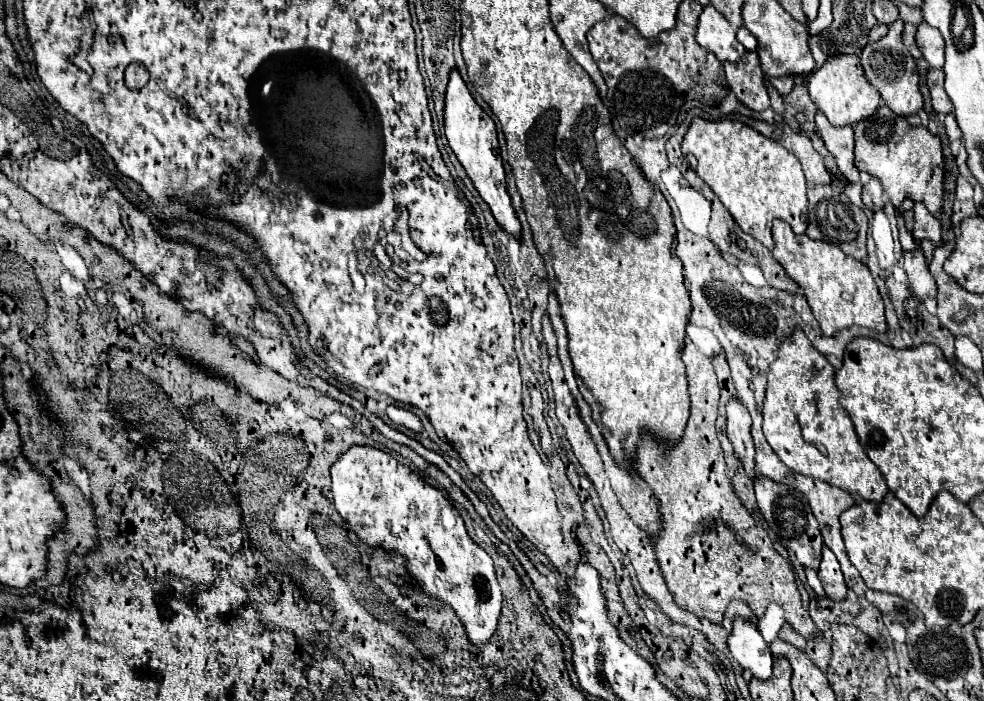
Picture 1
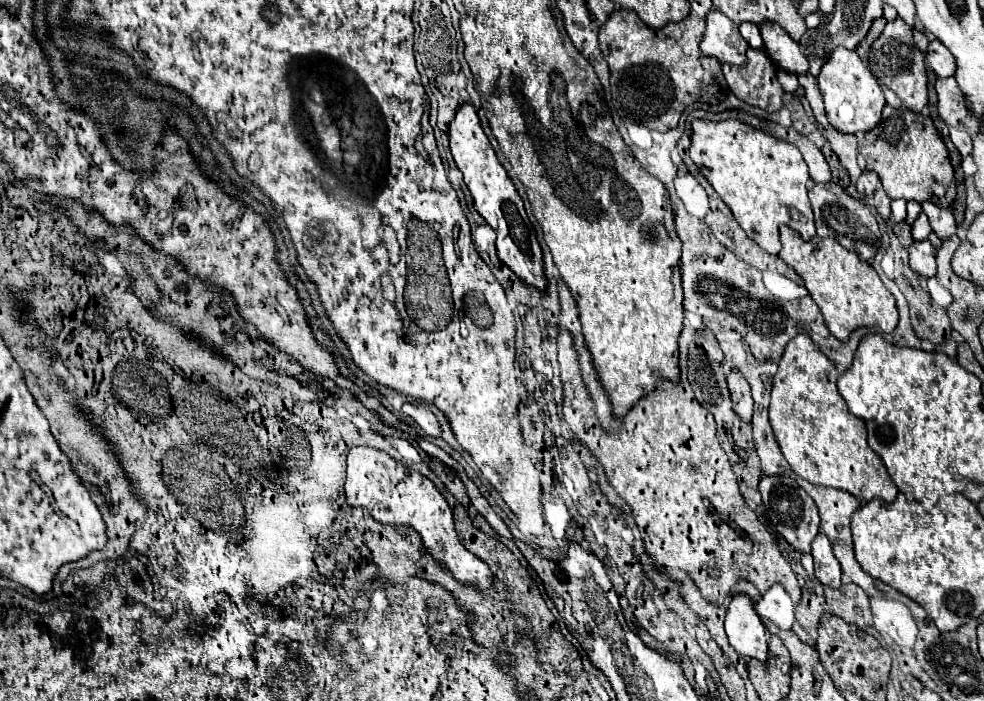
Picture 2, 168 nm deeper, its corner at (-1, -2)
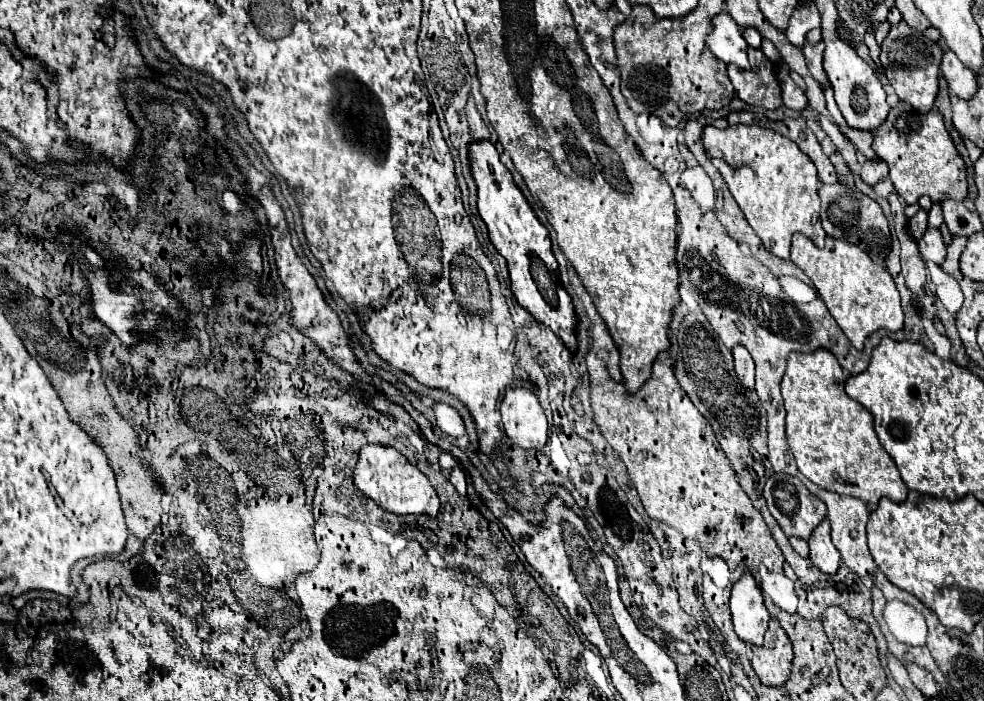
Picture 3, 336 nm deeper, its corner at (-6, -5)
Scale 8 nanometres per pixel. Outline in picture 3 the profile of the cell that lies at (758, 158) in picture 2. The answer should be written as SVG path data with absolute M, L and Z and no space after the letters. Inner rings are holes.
M708 125L702 143L708 159L724 177L746 221L770 253L788 259L794 233L806 235L818 249L822 249L826 233L820 227L816 169L794 141L758 125L732 125L726 129Z

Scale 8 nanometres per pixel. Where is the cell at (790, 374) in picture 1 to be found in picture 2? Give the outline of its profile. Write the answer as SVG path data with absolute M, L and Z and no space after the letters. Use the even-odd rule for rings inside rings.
M805 334L793 338L773 378L769 420L793 472L817 486L831 486L853 494L857 500L883 498L893 502L897 486L889 482L887 468L879 454L867 444L865 420L849 412L837 392L839 370Z

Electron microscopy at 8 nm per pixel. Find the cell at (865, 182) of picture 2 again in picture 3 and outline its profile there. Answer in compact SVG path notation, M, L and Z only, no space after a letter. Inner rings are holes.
M866 161L862 165L862 181L870 187L874 187L876 183L884 181L888 177L888 165L882 161L882 163L872 163L872 161Z

